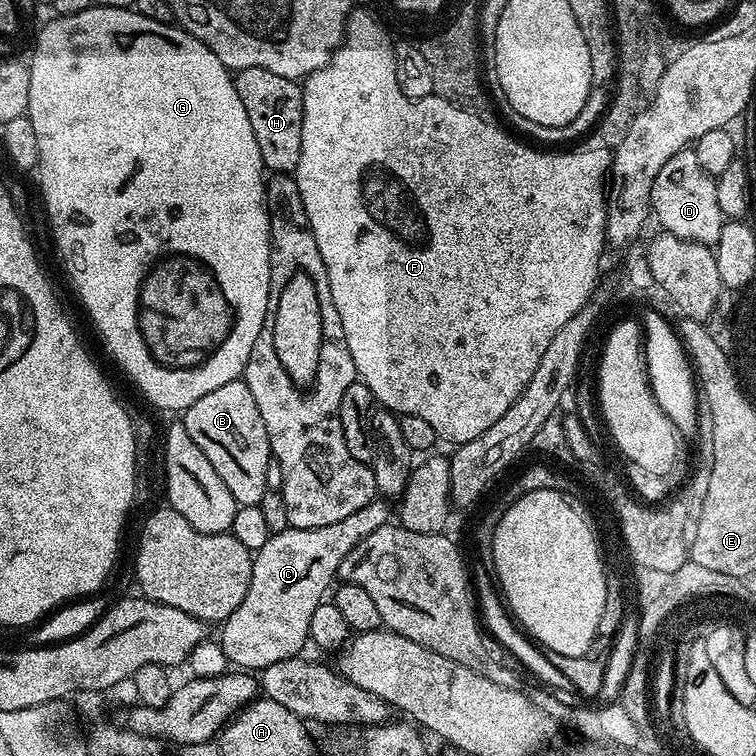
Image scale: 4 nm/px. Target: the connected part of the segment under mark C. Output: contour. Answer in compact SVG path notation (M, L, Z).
M380 498L371 500L369 504L362 506L362 510L354 510L354 514L349 514L342 518L342 522L334 522L330 526L318 526L310 530L287 528L269 535L266 546L259 548L252 557L252 577L246 590L246 598L242 598L238 610L234 610L234 614L223 621L221 628L224 629L218 635L218 643L222 646L229 665L240 670L261 670L282 659L299 657L304 652L304 644L309 643L310 614L318 610L318 606L329 595L342 558L346 558L346 554L358 541L366 538L366 534L372 534L374 530L389 523L388 508L383 503L387 504Z

